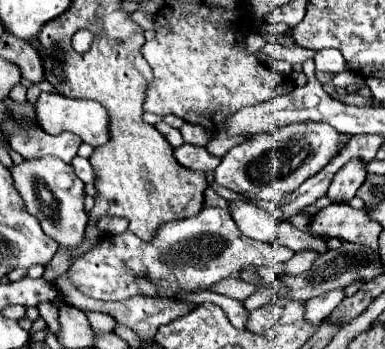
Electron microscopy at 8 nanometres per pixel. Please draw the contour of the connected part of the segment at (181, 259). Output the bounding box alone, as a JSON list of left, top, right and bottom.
[67,206,293,300]

